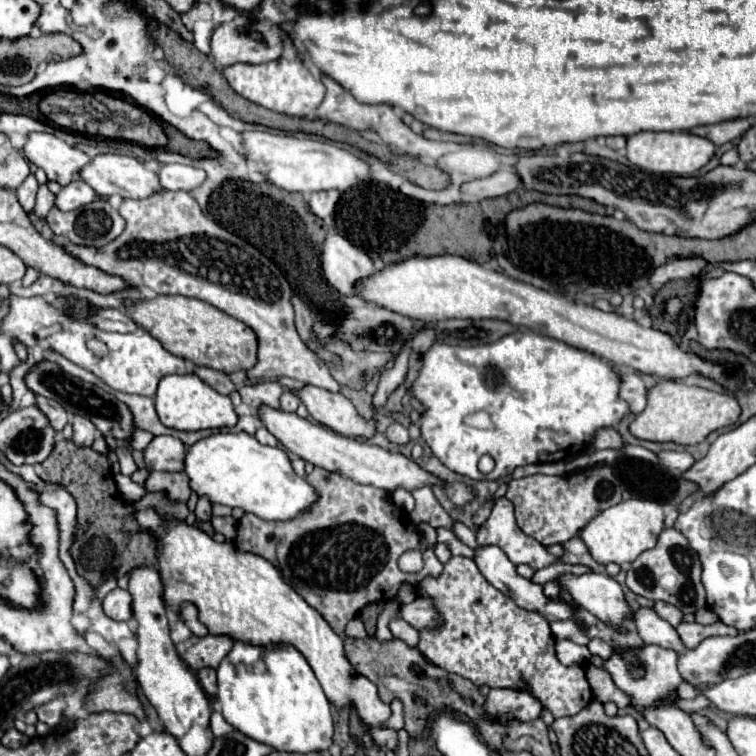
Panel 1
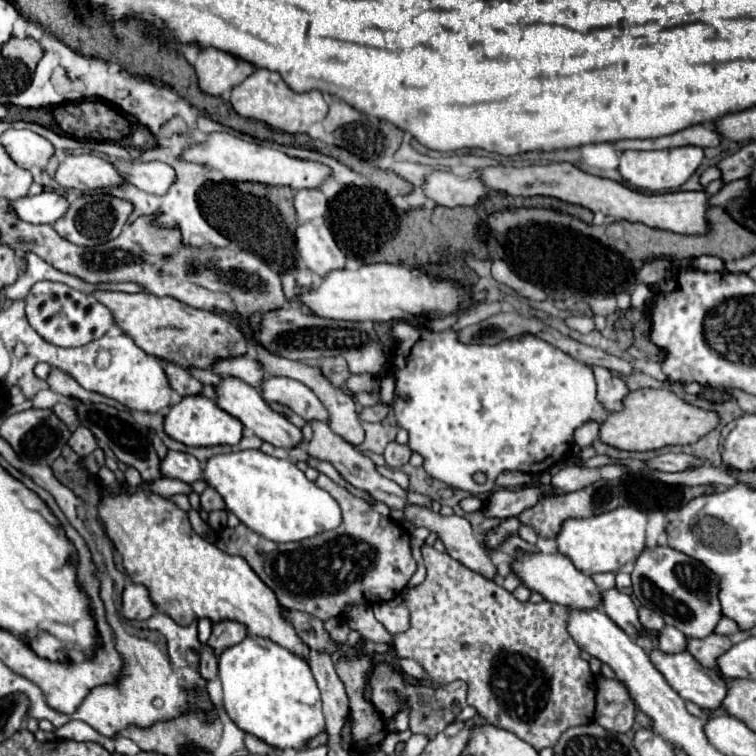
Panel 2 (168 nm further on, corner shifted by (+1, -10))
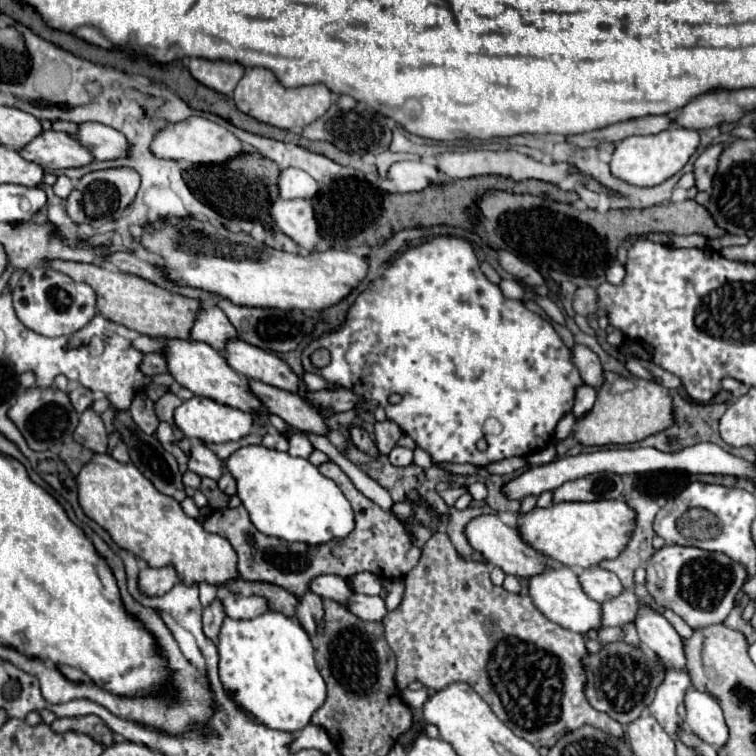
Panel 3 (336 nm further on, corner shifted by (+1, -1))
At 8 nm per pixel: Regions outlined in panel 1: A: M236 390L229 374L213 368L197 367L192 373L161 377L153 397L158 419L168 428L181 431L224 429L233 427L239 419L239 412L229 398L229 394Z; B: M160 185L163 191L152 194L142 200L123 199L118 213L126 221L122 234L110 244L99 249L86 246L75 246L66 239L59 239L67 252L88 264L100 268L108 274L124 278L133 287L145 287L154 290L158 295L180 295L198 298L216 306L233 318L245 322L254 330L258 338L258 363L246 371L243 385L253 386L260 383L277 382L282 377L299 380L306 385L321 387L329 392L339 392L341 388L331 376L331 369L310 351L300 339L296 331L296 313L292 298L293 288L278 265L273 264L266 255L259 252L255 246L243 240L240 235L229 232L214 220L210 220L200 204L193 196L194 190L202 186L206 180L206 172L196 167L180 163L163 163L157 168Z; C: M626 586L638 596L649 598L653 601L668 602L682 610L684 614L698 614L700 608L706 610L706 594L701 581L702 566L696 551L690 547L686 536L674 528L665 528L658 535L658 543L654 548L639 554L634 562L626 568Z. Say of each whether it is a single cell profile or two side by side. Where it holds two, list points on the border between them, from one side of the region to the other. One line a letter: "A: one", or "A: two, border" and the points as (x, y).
A: two, border (193, 372), (211, 387), (228, 396)
B: two, border (163, 190), (183, 190), (191, 193)
C: one

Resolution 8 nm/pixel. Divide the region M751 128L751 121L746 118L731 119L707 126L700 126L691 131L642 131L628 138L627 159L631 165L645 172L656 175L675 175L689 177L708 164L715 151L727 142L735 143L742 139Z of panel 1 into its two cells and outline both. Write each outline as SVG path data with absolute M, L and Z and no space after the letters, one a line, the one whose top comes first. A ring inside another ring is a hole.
M739 118L727 120L727 122L695 127L691 129L691 133L708 138L708 140L711 140L719 148L727 142L736 144L750 128L751 121L749 119Z
M642 131L628 138L627 159L631 165L656 175L675 175L689 177L708 164L718 147L691 131Z

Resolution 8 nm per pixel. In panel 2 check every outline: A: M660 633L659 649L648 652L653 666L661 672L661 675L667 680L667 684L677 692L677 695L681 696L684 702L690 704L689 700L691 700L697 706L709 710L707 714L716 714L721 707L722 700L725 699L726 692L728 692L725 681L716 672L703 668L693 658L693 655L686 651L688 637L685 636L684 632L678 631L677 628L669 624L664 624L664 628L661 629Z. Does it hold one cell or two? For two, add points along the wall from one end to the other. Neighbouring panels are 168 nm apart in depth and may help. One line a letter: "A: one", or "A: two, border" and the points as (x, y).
A: two, border (659, 649), (668, 653), (685, 651)

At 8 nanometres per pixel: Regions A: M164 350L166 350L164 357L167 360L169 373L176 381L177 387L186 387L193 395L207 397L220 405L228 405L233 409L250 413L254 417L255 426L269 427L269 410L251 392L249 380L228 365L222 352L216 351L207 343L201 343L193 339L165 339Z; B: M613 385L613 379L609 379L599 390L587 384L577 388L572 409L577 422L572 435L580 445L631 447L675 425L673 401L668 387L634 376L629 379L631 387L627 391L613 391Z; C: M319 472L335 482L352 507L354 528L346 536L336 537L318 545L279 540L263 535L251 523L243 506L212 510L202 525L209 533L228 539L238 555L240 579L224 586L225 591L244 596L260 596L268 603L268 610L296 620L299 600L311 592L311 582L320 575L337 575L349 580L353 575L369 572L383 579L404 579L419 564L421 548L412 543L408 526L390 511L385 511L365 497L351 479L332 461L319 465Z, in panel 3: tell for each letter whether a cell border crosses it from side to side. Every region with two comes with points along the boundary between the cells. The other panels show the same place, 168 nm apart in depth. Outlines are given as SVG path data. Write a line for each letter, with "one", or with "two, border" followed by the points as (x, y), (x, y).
A: one
B: two, border (598, 390), (592, 408), (577, 420)
C: two, border (240, 578), (246, 581), (270, 582), (273, 585), (278, 585), (288, 590), (298, 600)

